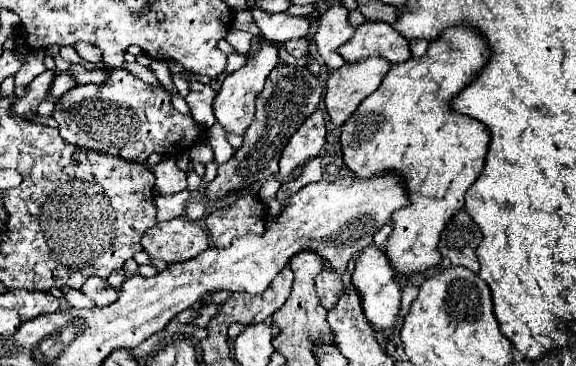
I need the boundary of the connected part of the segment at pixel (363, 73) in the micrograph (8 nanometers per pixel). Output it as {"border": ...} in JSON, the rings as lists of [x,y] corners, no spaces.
{"border":[[[367,57],[355,63],[345,63],[329,75],[325,107],[337,127],[341,127],[355,107],[381,85],[389,67],[391,63],[383,57]]]}

